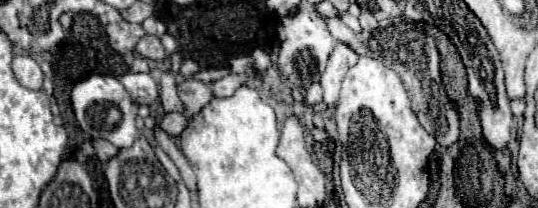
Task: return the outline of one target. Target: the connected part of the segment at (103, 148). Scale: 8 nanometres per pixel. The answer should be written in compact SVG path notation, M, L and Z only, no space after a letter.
M92 139L92 145L102 163L106 163L110 157L114 157L118 153L118 147L114 147L112 143L106 143L106 139Z

